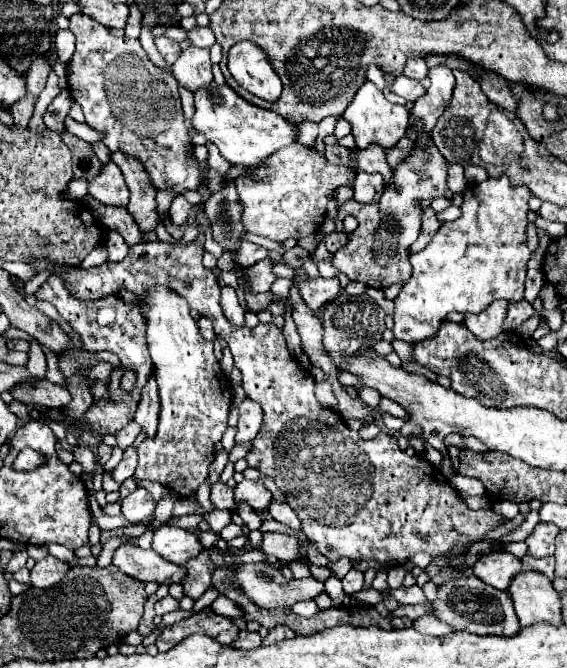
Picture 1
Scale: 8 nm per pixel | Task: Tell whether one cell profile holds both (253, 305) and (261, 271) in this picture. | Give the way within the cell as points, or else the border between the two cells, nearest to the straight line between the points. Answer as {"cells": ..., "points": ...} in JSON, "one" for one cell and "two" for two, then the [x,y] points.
{"cells":"two","points":[[243,289],[248,288],[253,294],[266,294],[268,291],[271,291]]}

